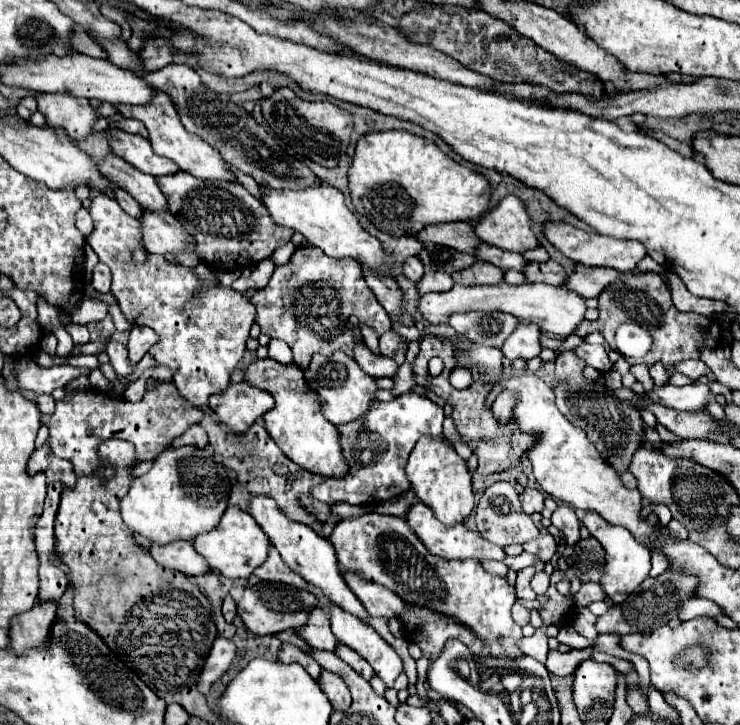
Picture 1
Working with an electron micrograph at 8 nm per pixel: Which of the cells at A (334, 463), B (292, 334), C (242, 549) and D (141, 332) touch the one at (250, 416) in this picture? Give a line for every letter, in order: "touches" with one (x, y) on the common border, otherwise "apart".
A: touches (262, 390)
B: apart
C: apart
D: apart

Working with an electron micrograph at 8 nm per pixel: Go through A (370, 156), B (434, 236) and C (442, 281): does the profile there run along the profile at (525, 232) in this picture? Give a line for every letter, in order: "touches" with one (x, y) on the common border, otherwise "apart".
A: touches (482, 213)
B: touches (476, 235)
C: apart

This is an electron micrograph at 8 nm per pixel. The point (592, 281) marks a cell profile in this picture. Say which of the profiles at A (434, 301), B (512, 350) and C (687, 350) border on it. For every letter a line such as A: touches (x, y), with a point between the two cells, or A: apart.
A: touches (574, 292)
B: apart
C: touches (608, 285)

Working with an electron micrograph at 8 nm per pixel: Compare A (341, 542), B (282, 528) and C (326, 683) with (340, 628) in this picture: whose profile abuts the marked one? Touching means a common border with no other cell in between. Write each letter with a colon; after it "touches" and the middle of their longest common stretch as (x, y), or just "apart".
A: apart
B: touches (349, 612)
C: apart

